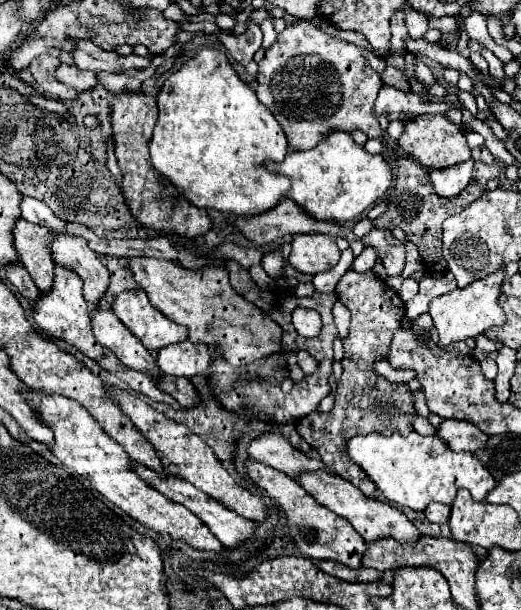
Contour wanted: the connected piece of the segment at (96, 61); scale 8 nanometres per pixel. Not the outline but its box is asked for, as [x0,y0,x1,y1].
[72,42,150,72]

